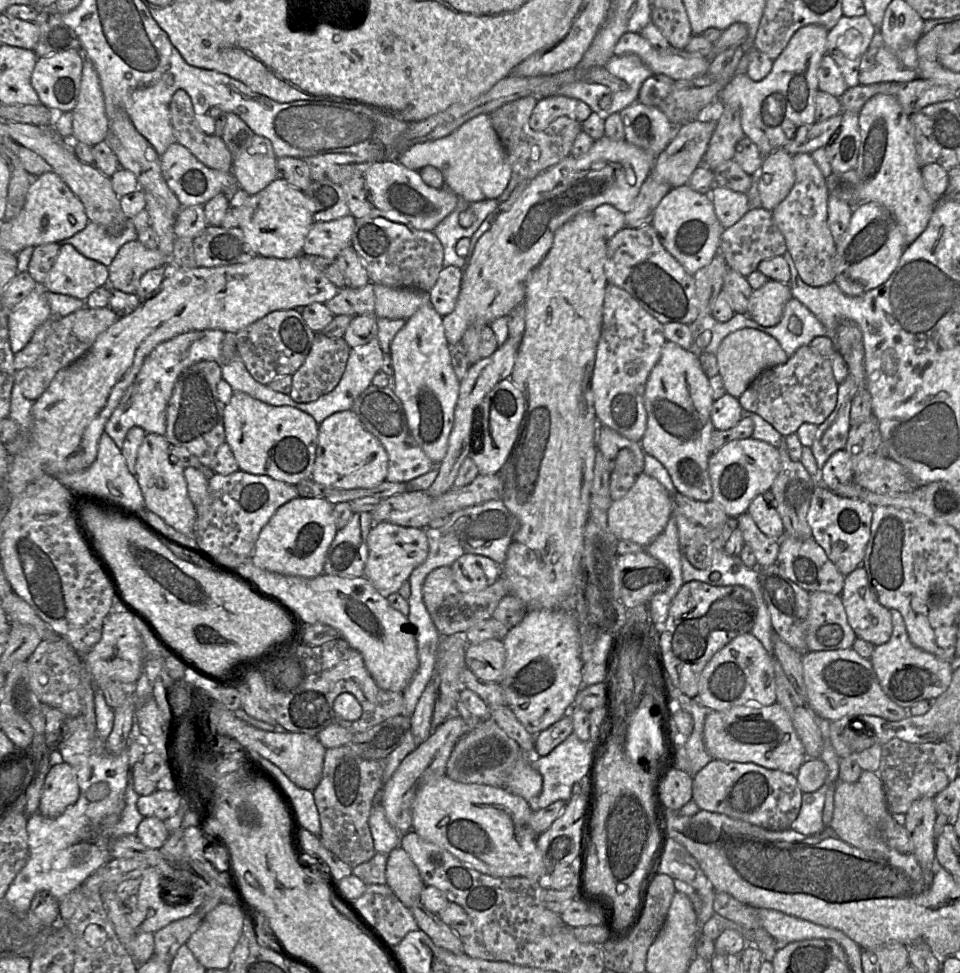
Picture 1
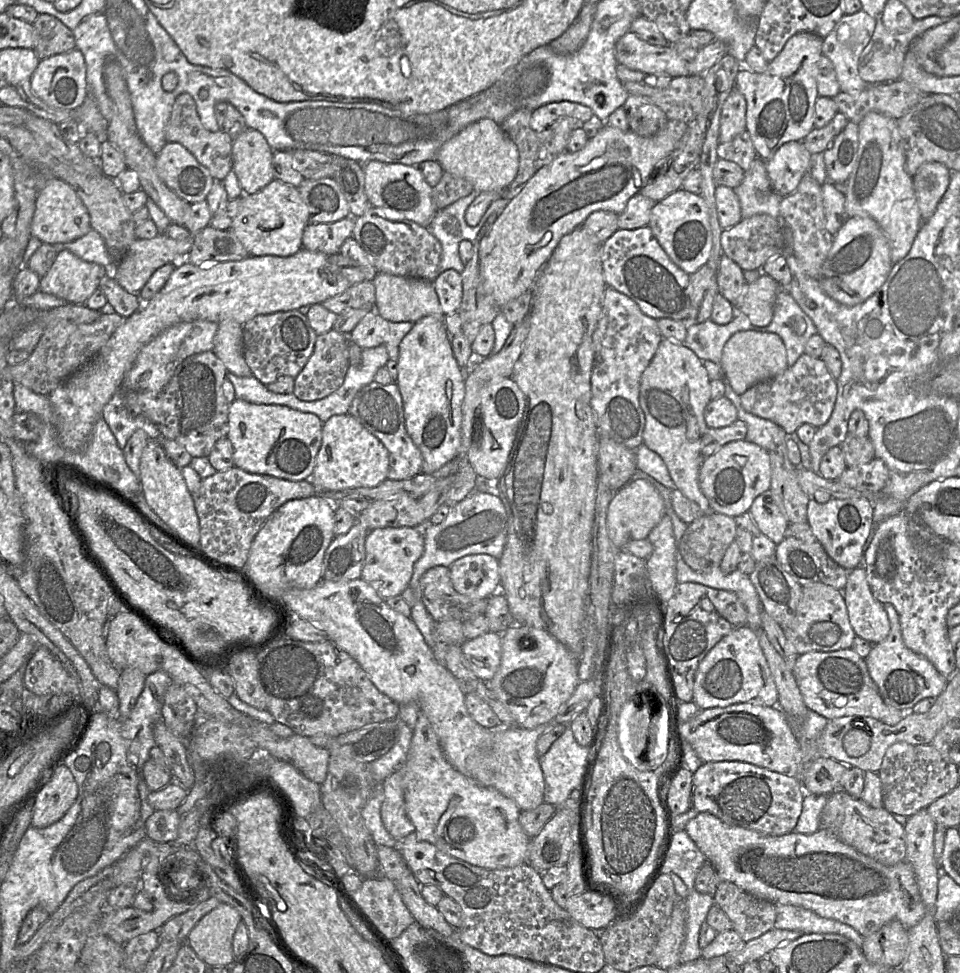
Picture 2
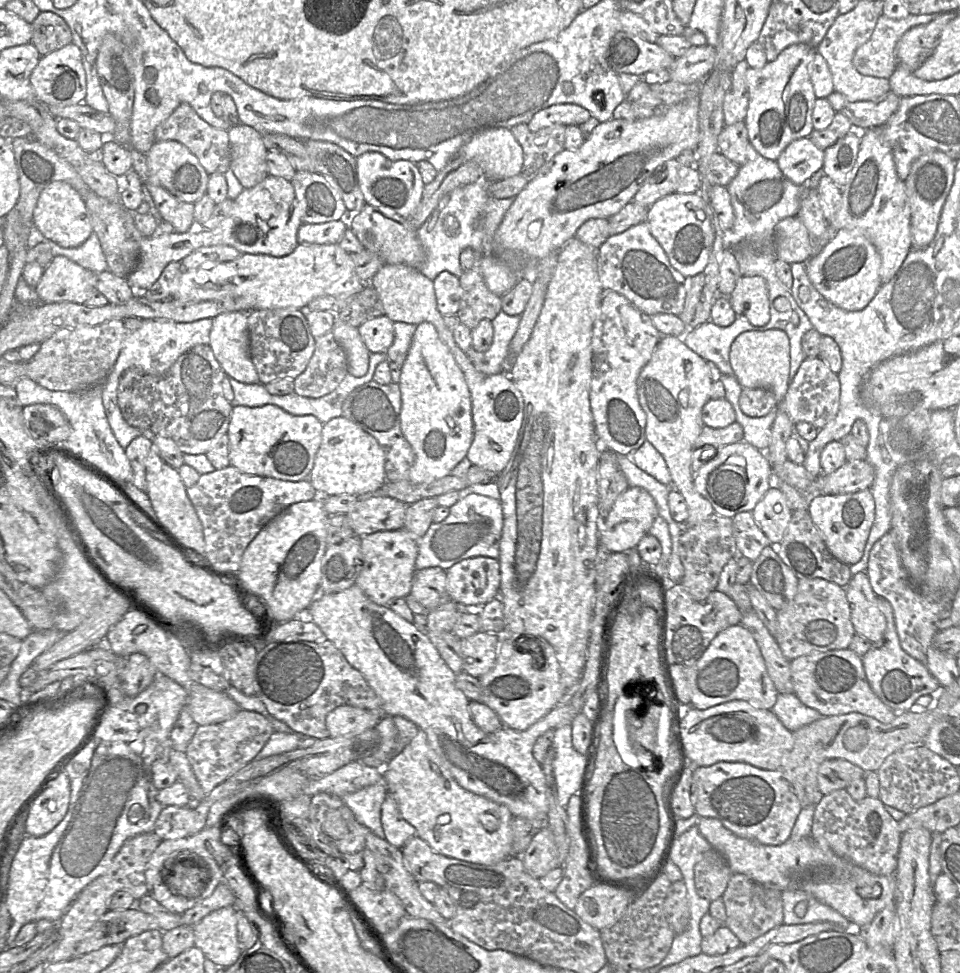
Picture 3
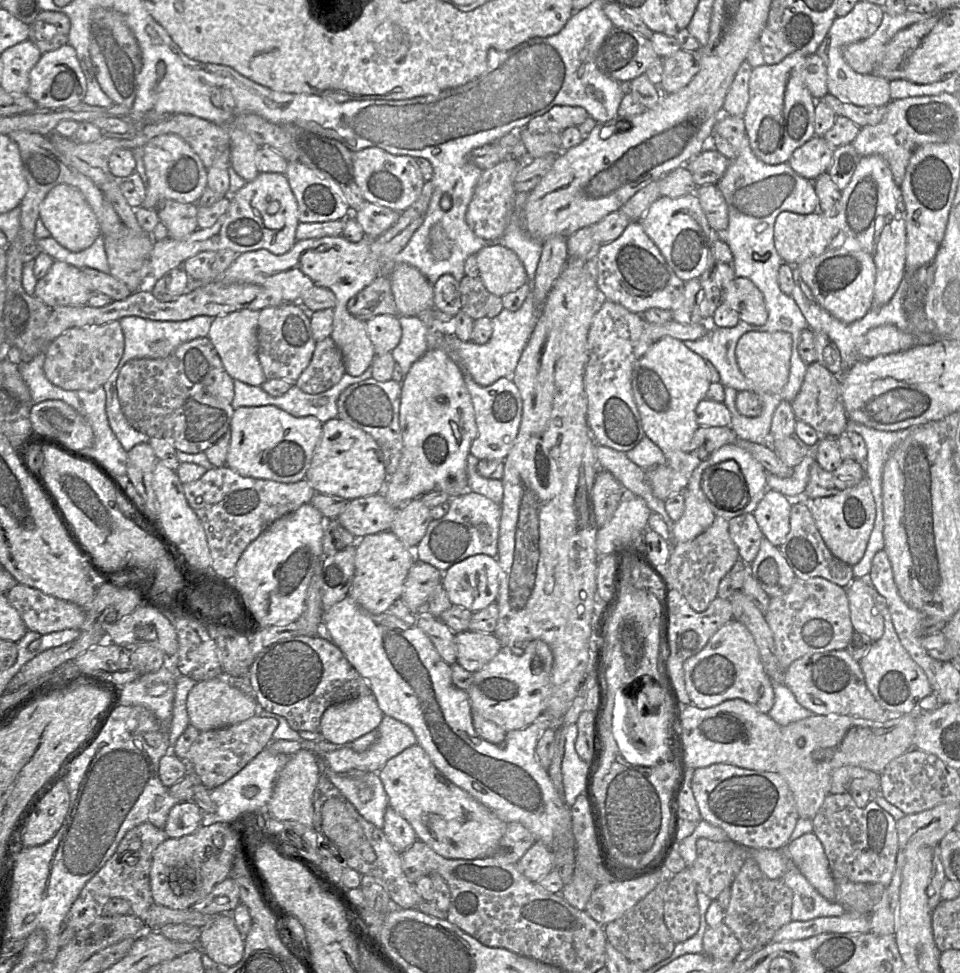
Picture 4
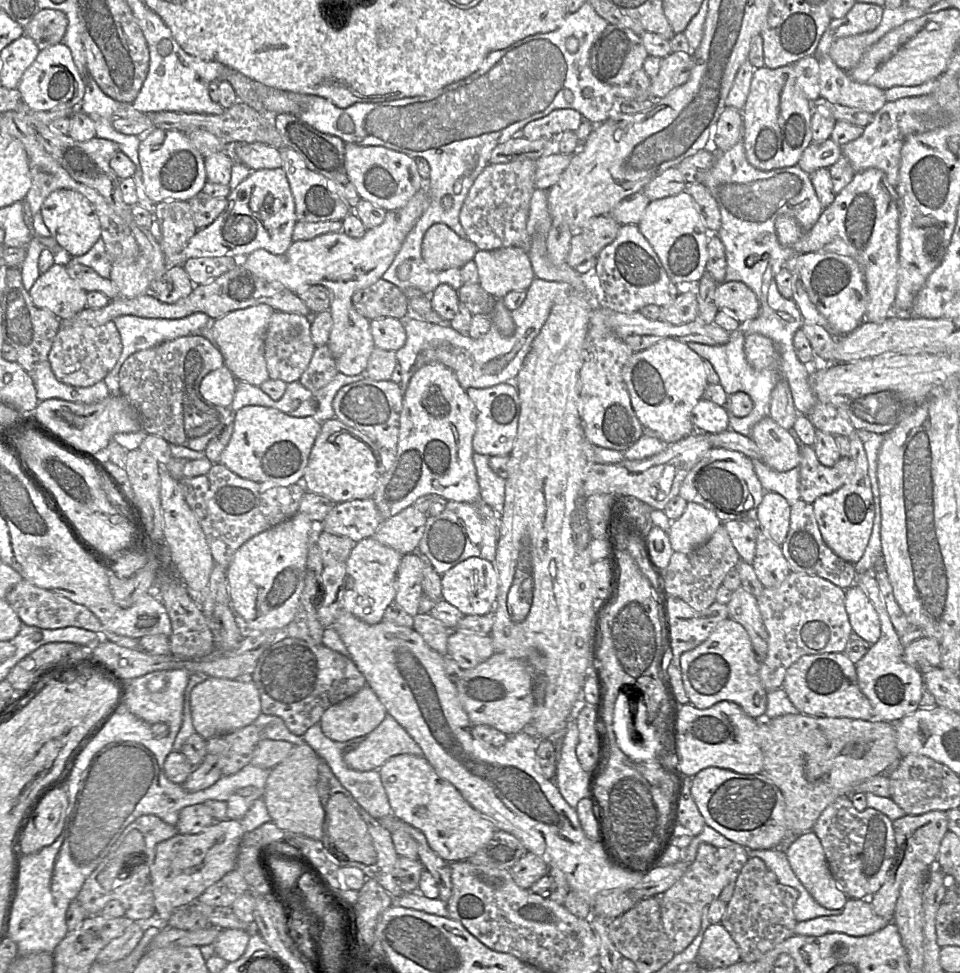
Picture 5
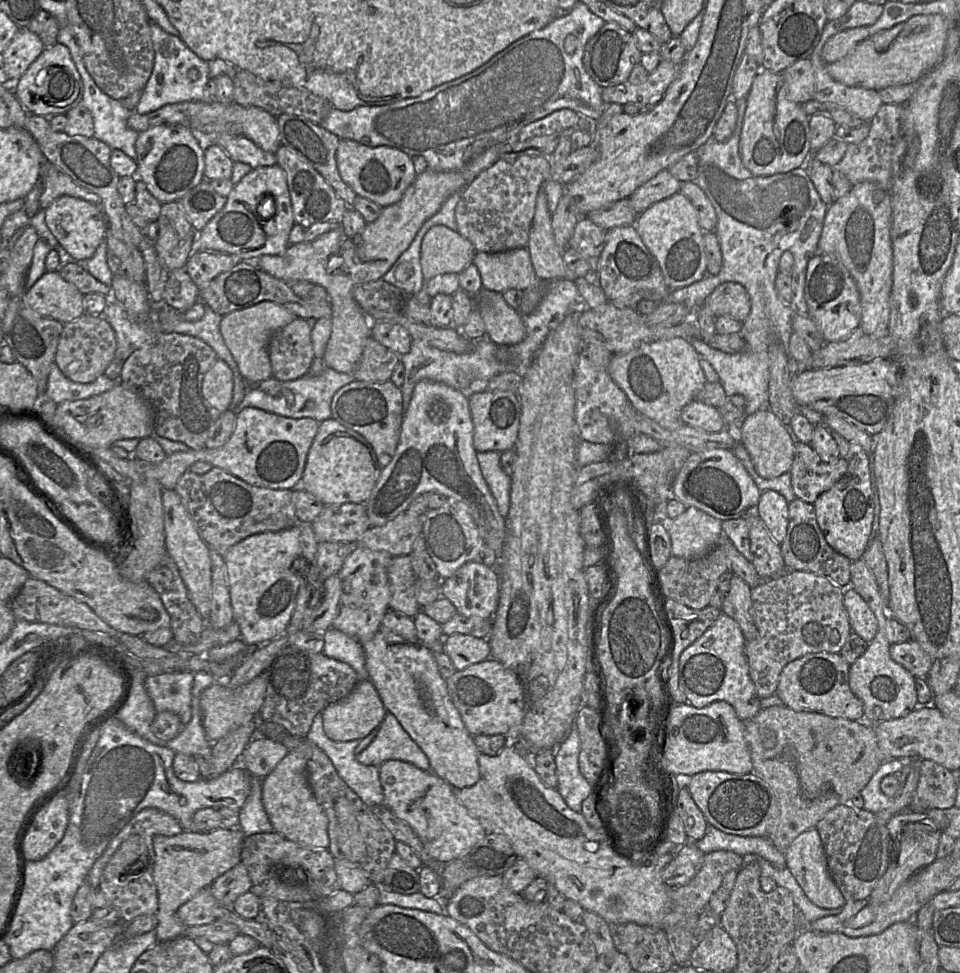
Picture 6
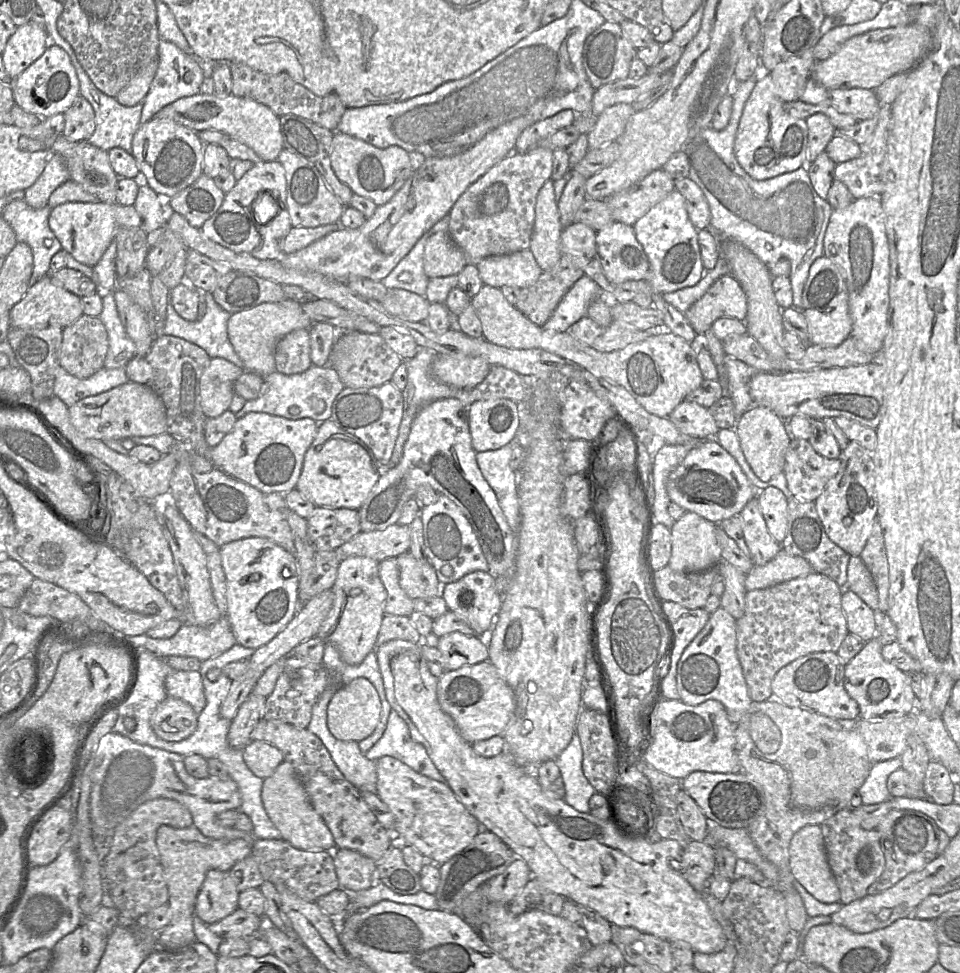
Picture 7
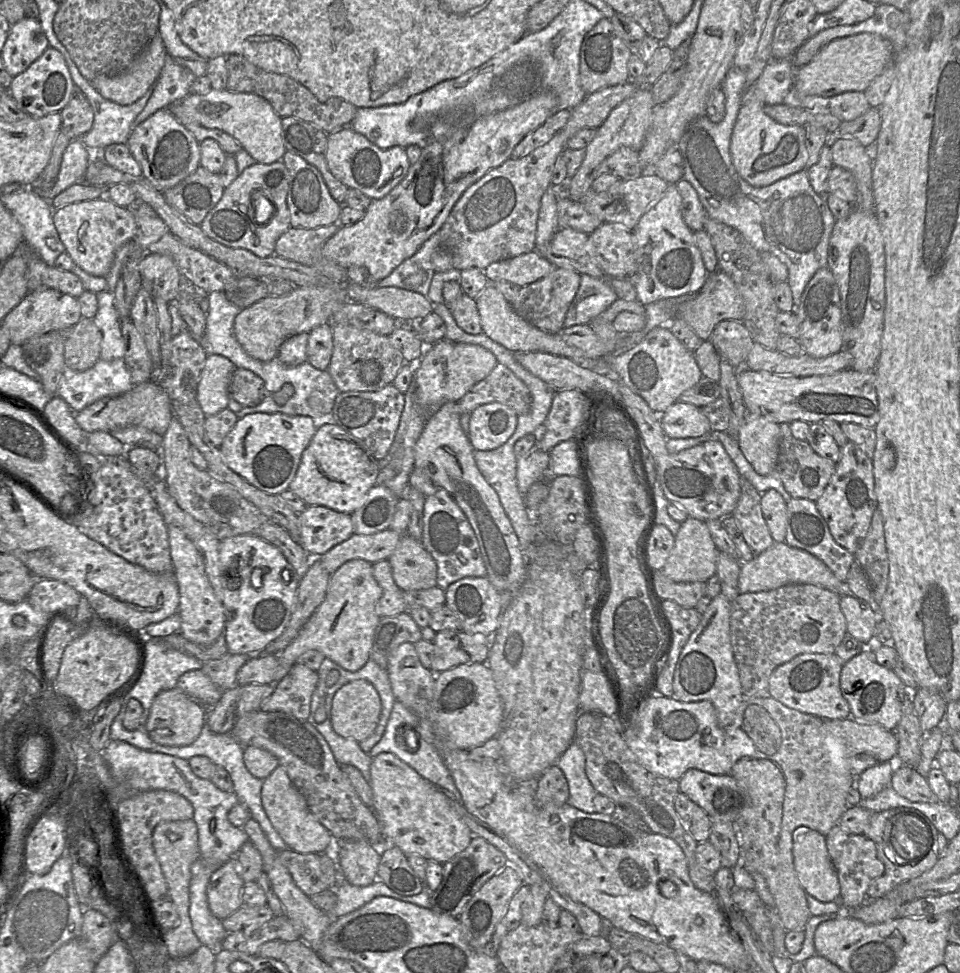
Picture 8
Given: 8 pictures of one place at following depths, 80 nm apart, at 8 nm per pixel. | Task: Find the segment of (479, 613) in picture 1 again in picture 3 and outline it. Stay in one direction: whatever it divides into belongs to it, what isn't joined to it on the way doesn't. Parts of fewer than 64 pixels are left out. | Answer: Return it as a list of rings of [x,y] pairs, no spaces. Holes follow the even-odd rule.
[[[440,567],[416,571],[409,595],[428,610],[452,601],[447,593],[446,571]]]

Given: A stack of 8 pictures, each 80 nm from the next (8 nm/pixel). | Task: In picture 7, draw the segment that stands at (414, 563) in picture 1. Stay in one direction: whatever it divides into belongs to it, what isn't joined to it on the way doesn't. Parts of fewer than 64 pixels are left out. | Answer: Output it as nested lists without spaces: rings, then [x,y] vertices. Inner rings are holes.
[[[361,556],[348,557],[340,562],[331,588],[333,603],[316,635],[325,644],[333,645],[342,661],[349,665],[359,665],[371,651],[375,651],[387,598],[387,592],[379,577],[379,563]]]

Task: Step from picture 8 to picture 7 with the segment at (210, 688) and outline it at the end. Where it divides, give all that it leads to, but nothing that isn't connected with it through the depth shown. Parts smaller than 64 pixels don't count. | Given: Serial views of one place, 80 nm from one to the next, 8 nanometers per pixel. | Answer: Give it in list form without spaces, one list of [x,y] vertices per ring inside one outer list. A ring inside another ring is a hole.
[[[174,671],[165,679],[165,689],[167,696],[181,699],[192,706],[197,714],[204,709],[206,697],[204,694],[203,683],[199,671]]]

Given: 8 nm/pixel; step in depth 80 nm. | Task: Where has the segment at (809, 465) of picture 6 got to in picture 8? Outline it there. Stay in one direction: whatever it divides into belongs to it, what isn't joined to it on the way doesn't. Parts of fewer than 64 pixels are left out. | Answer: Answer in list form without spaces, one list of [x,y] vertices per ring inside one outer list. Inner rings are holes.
[[[783,437],[779,443],[777,464],[775,468],[785,490],[792,498],[807,499],[816,502],[836,471],[836,463],[819,456],[806,440]]]

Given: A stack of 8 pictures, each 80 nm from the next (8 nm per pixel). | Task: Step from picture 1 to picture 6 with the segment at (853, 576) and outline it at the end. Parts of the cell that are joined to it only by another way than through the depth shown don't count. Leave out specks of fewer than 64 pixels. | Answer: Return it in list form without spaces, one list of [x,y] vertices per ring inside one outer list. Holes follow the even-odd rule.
[[[854,588],[847,590],[843,597],[851,630],[870,643],[877,634],[875,614]]]

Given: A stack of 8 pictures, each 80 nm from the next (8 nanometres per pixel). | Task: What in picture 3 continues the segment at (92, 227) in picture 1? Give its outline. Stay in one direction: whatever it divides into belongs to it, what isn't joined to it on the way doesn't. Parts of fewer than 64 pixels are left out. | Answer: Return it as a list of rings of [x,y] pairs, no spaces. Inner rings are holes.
[[[95,232],[78,247],[64,248],[52,240],[45,241],[49,244],[53,256],[66,256],[73,262],[94,273],[109,270],[100,239]]]

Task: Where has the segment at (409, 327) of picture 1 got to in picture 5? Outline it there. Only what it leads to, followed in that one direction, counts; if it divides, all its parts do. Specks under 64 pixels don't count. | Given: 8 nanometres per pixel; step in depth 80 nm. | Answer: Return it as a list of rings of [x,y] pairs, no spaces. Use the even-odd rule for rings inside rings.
[[[439,362],[426,364],[422,366],[420,369],[418,369],[414,373],[414,375],[411,377],[408,387],[405,390],[404,395],[403,395],[403,405],[402,405],[402,410],[400,412],[400,427],[399,427],[398,445],[397,445],[397,453],[396,453],[395,461],[389,470],[384,471],[382,473],[382,476],[377,484],[376,490],[373,496],[371,497],[381,517],[384,520],[386,520],[392,516],[397,515],[399,512],[401,512],[405,508],[412,506],[414,502],[421,496],[424,496],[427,494],[438,495],[438,496],[445,498],[447,501],[463,502],[463,503],[469,503],[473,505],[473,507],[482,517],[484,522],[493,522],[493,525],[495,525],[495,528],[497,530],[497,540],[498,540],[500,536],[501,515],[498,515],[487,503],[485,503],[482,500],[480,496],[477,472],[476,472],[475,465],[473,463],[472,456],[473,456],[474,451],[472,449],[472,440],[473,440],[475,431],[476,431],[475,406],[473,402],[470,400],[470,398],[468,397],[466,390],[464,390],[459,384],[455,373],[450,368],[448,368],[447,366]]]

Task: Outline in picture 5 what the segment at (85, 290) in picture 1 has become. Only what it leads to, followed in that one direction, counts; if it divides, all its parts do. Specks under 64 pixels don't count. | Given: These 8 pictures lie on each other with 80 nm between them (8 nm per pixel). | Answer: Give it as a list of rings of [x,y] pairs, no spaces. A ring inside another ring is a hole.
[[[54,263],[28,291],[35,306],[68,320],[87,307],[87,293],[70,277],[66,266]]]

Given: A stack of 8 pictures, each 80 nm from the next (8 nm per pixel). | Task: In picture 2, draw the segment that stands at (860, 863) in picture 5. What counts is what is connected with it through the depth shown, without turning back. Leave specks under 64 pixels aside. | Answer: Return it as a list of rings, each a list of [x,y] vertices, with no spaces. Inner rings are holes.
[[[840,789],[829,794],[828,800],[820,815],[820,828],[832,831],[842,842],[855,848],[864,855],[876,861],[893,866],[906,858],[906,840],[904,825],[897,822],[893,814],[884,807],[874,808],[858,797],[853,797],[846,791]]]

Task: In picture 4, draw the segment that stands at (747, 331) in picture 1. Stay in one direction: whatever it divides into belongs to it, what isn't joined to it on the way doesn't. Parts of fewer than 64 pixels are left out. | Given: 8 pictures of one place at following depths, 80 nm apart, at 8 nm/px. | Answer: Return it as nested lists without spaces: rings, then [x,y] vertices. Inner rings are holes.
[[[756,332],[743,334],[737,342],[735,355],[742,374],[750,380],[756,391],[781,394],[789,377],[792,338],[787,332]]]

